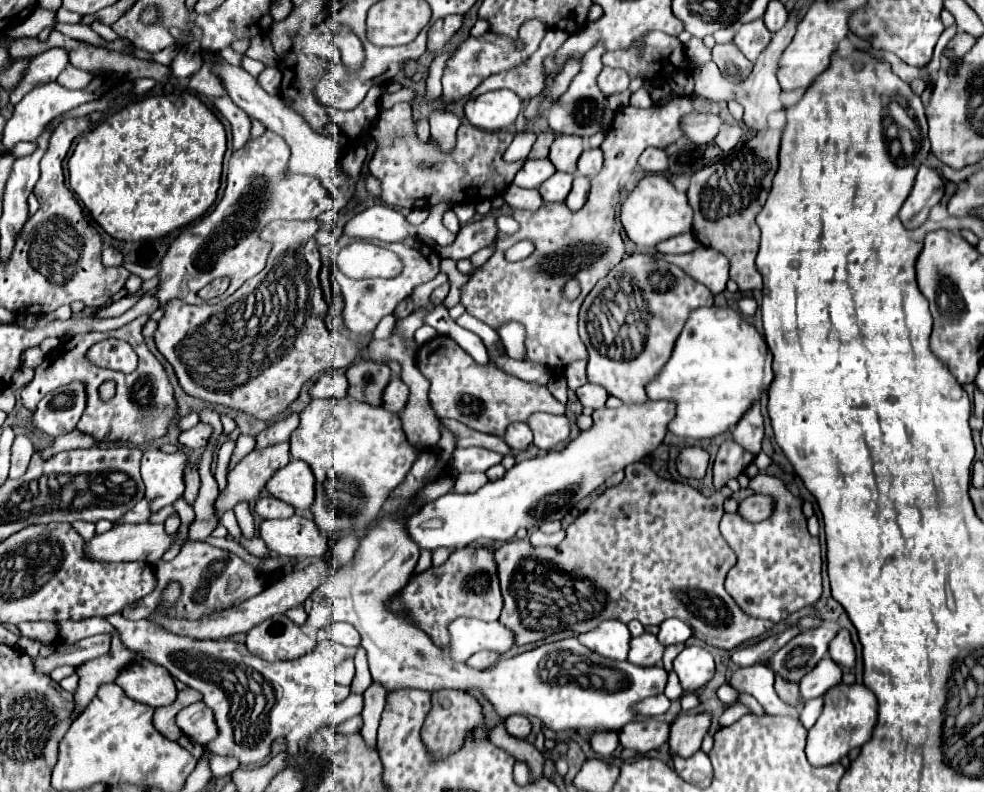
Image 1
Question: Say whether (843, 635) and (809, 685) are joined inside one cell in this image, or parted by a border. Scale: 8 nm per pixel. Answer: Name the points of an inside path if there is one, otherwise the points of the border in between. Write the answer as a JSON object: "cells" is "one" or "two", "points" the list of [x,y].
{"cells":"two","points":[[827,655],[835,663],[837,663],[838,666],[841,666],[843,669],[845,669],[845,671]]}

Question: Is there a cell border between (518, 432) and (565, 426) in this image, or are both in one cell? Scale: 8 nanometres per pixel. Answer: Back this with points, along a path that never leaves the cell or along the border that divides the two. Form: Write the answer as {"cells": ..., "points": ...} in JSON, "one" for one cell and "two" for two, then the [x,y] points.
{"cells":"two","points":[[527,422],[534,435],[532,447]]}

